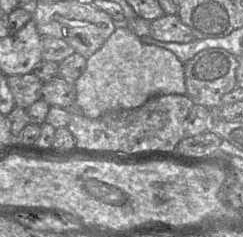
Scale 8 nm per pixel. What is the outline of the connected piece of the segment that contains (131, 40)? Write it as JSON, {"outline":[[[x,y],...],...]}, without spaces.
{"outline":[[[118,24],[115,31],[109,36],[109,38],[103,43],[103,45],[87,58],[86,68],[84,72],[78,77],[74,83],[76,89],[76,98],[74,108],[78,109],[83,115],[88,118],[97,118],[109,111],[127,110],[137,108],[143,105],[149,98],[159,95],[186,95],[184,65],[171,51],[155,46],[148,45],[141,41],[140,37],[135,35],[125,24]]]}

